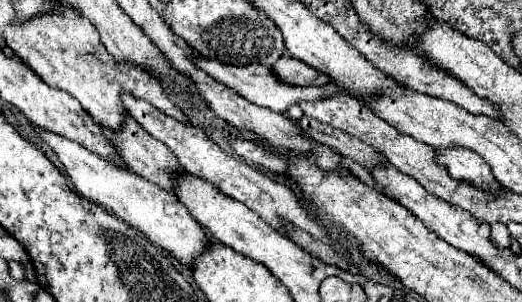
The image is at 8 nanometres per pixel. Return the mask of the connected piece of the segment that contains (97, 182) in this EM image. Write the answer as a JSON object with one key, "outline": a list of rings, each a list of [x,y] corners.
{"outline":[[[35,127],[35,131],[57,153],[59,161],[65,165],[69,181],[81,197],[115,213],[131,227],[141,231],[145,237],[149,237],[155,245],[175,255],[183,265],[189,265],[193,257],[197,257],[207,247],[203,227],[187,213],[187,209],[177,201],[177,197],[173,197],[173,193],[159,189],[149,179],[135,175],[127,167],[119,167],[111,161],[105,161],[101,155],[85,149],[83,145],[77,145],[75,141],[69,141],[67,137],[49,133],[39,127]]]}

